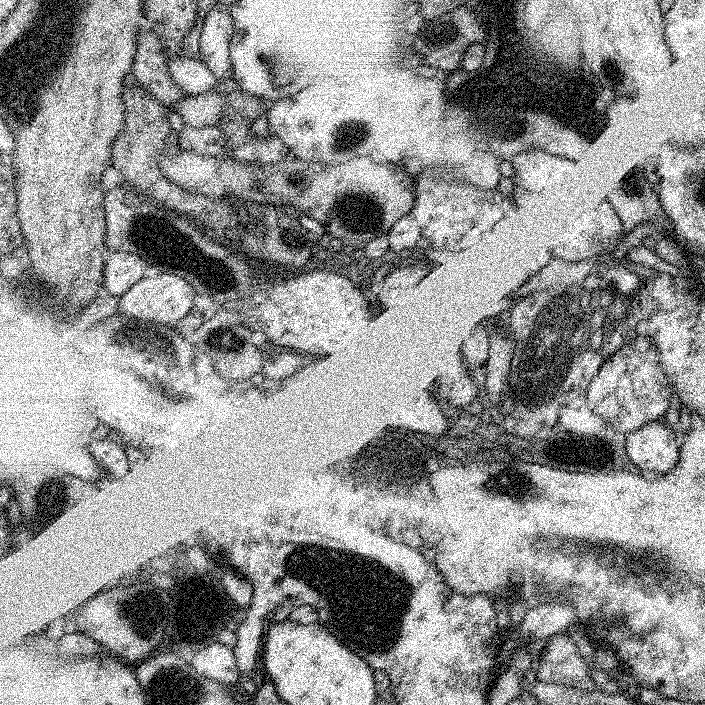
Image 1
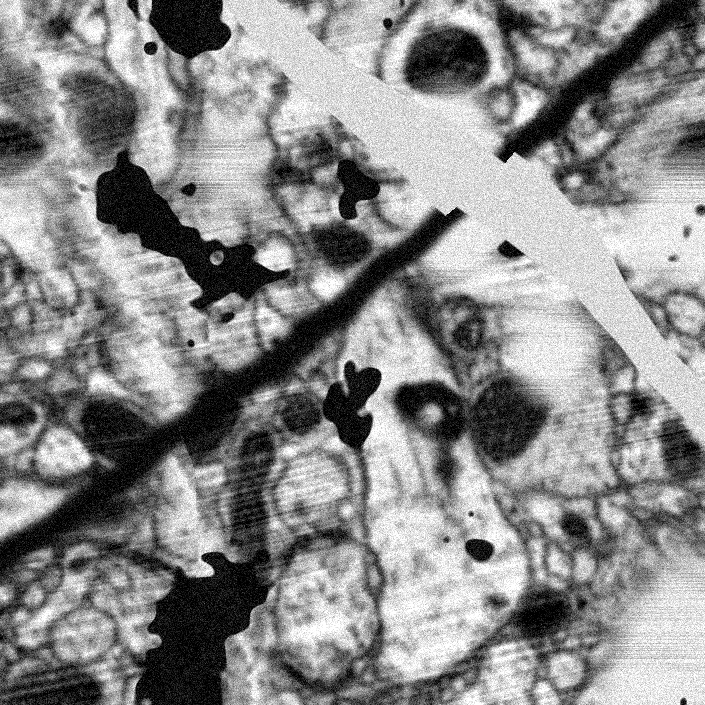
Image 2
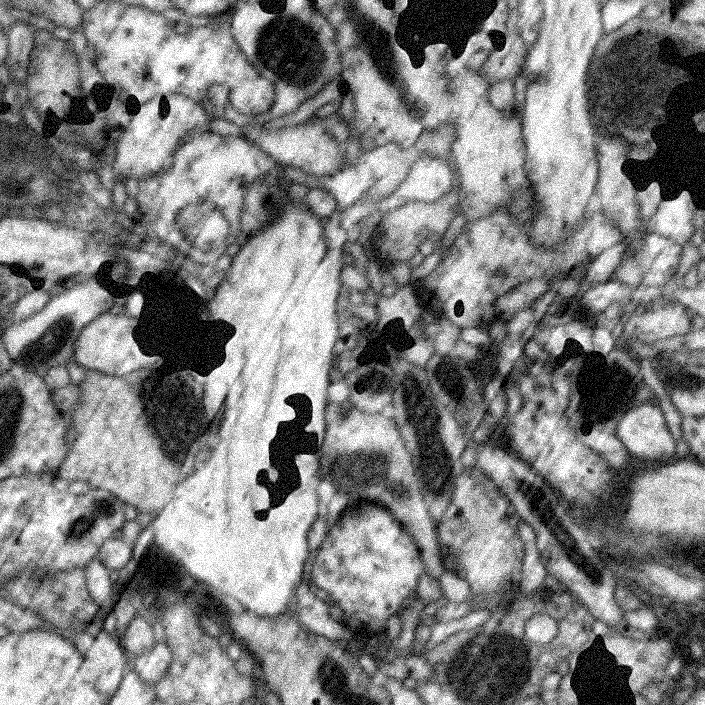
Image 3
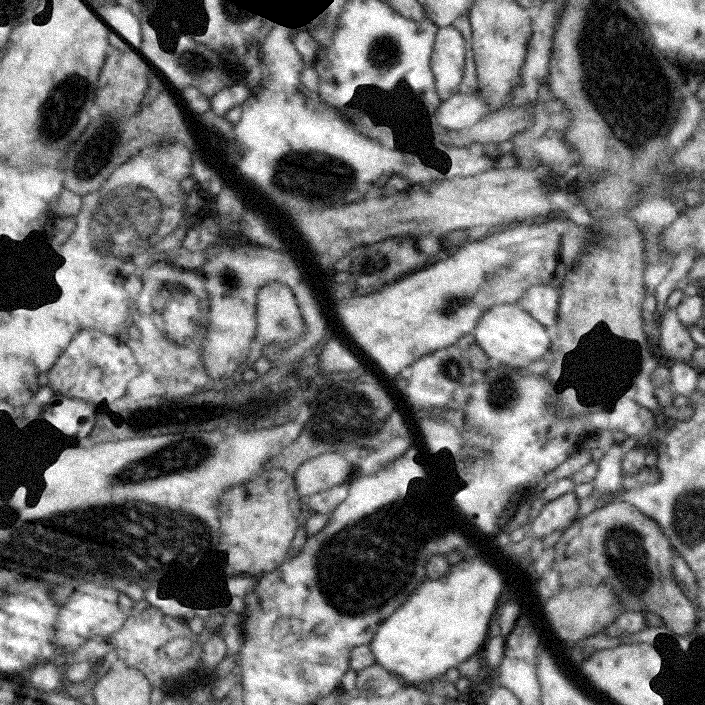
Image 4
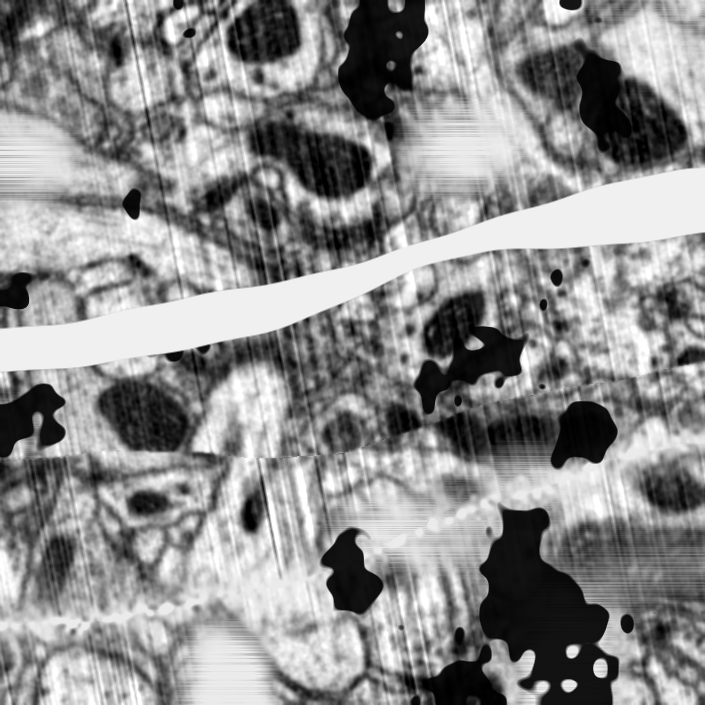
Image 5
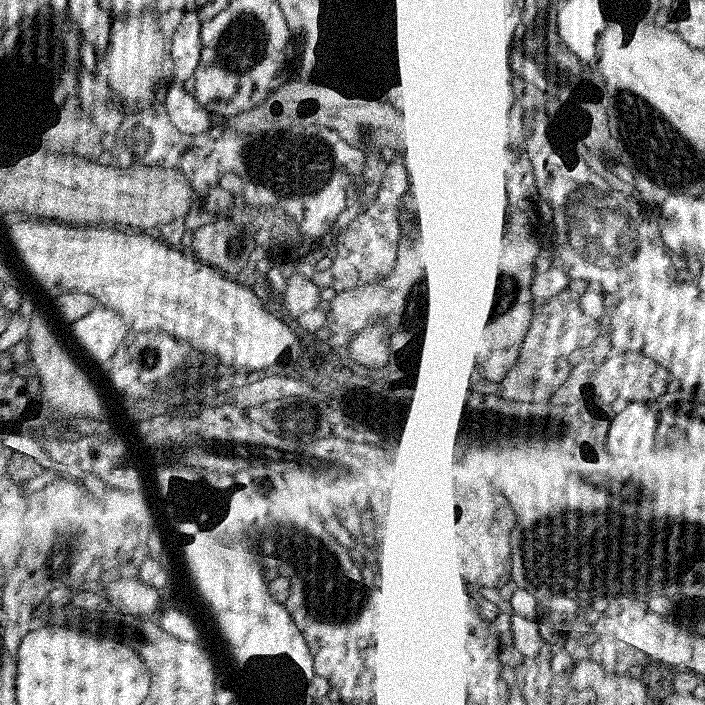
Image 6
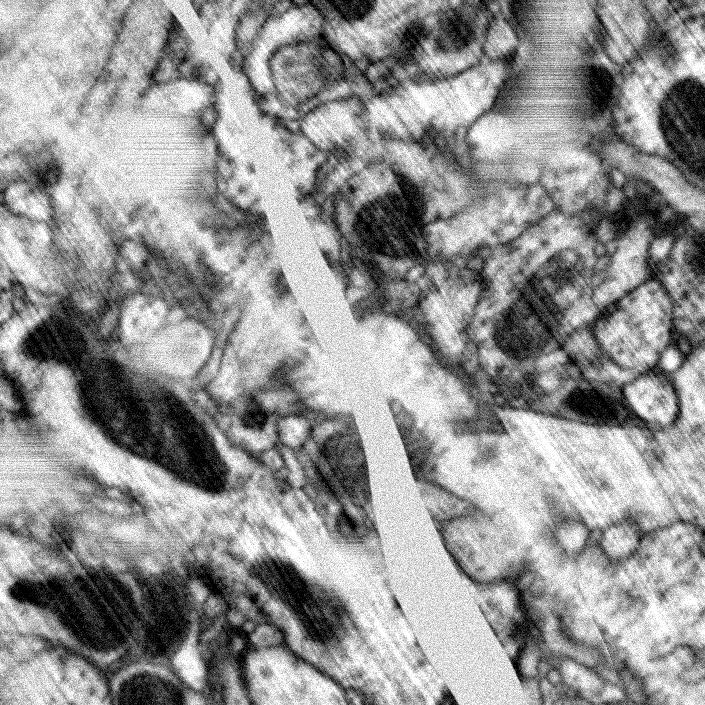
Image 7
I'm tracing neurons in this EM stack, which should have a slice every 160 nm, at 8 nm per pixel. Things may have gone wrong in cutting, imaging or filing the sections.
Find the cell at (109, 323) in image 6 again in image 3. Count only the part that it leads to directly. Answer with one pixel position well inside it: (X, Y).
(114, 345)

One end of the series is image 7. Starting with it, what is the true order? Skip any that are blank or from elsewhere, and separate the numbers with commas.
7, 1, 4, 6, 5, 2, 3

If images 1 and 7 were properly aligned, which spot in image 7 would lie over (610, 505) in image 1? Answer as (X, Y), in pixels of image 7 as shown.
(608, 452)

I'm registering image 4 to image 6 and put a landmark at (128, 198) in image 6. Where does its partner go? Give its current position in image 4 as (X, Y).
(502, 201)

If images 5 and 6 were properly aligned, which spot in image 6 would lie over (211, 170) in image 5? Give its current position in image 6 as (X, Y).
(184, 188)

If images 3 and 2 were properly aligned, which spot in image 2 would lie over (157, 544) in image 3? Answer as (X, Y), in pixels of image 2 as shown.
(538, 590)

